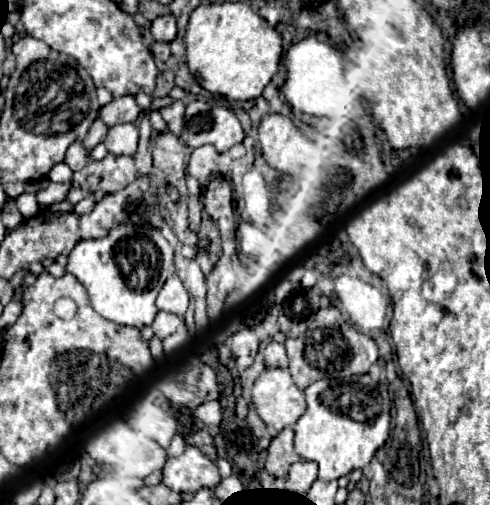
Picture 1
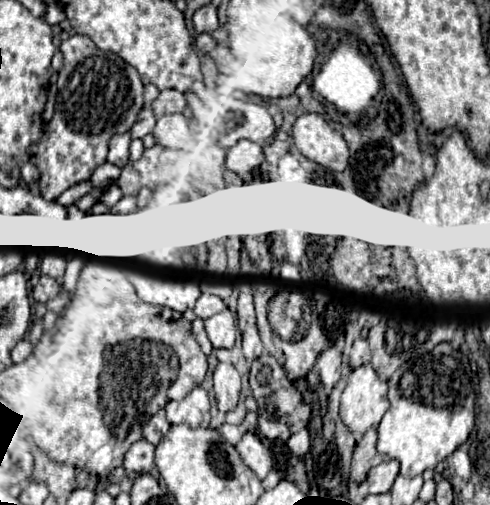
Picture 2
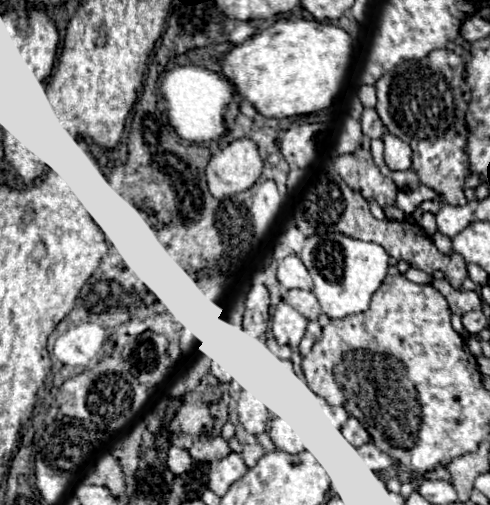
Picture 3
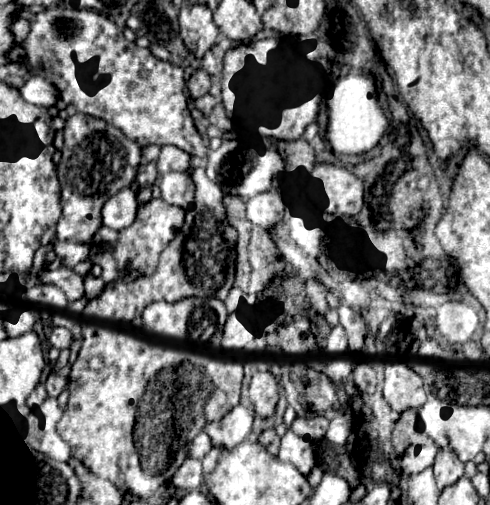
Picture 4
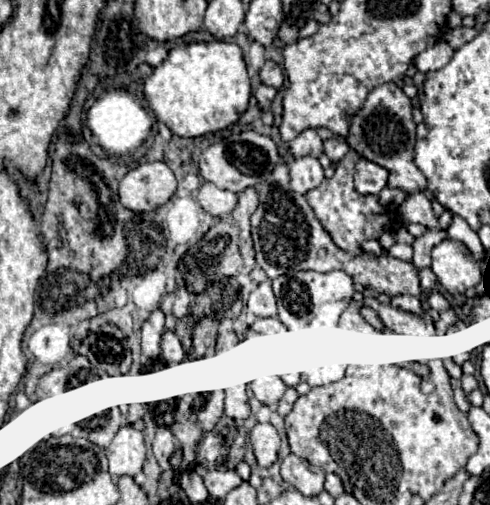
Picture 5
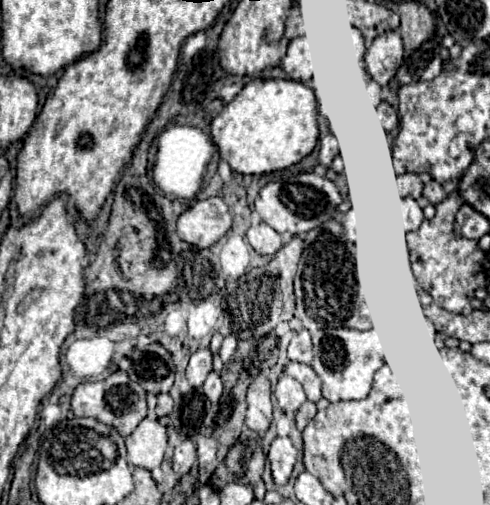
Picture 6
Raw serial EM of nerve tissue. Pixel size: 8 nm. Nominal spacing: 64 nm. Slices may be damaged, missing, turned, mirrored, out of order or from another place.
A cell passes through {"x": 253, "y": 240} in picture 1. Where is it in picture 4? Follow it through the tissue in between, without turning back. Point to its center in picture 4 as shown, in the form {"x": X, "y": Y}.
{"x": 315, "y": 292}

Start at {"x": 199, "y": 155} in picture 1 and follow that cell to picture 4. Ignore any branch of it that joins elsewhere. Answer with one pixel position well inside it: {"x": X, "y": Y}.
{"x": 266, "y": 211}

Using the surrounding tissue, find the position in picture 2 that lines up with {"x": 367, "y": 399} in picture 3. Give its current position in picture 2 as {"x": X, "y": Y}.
{"x": 147, "y": 394}

